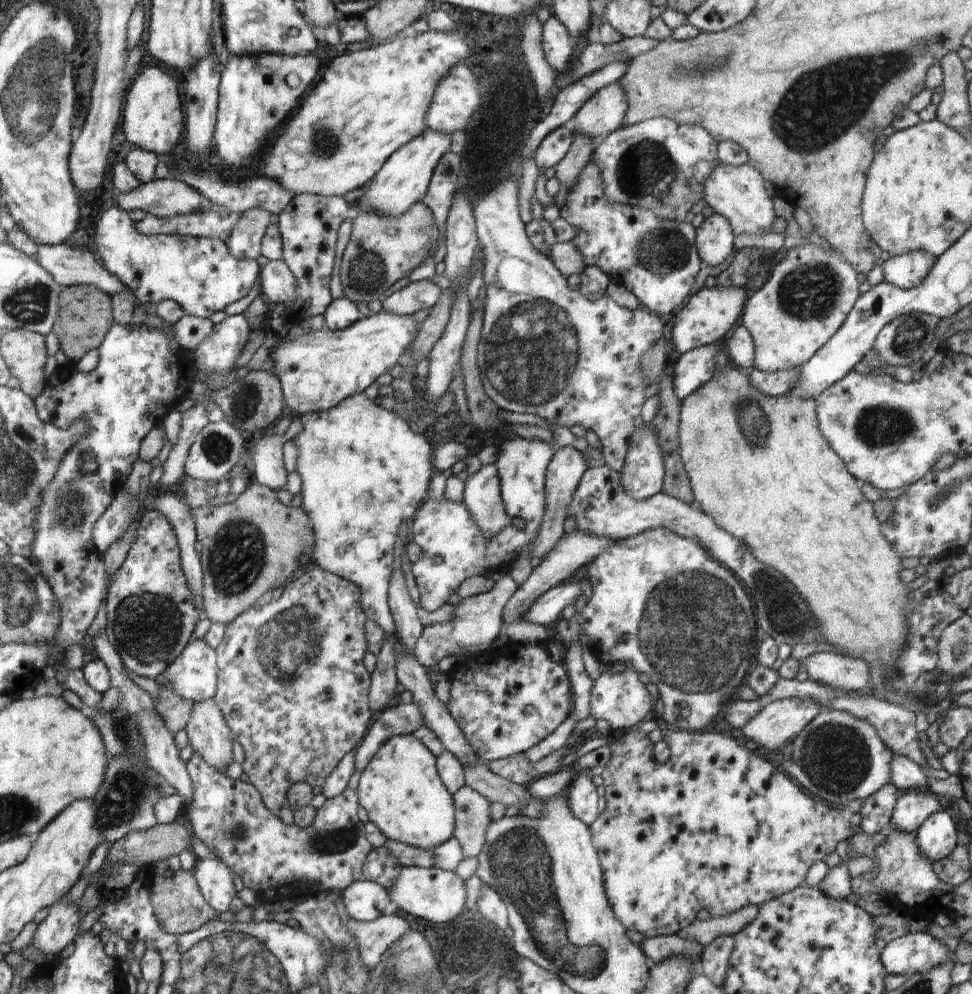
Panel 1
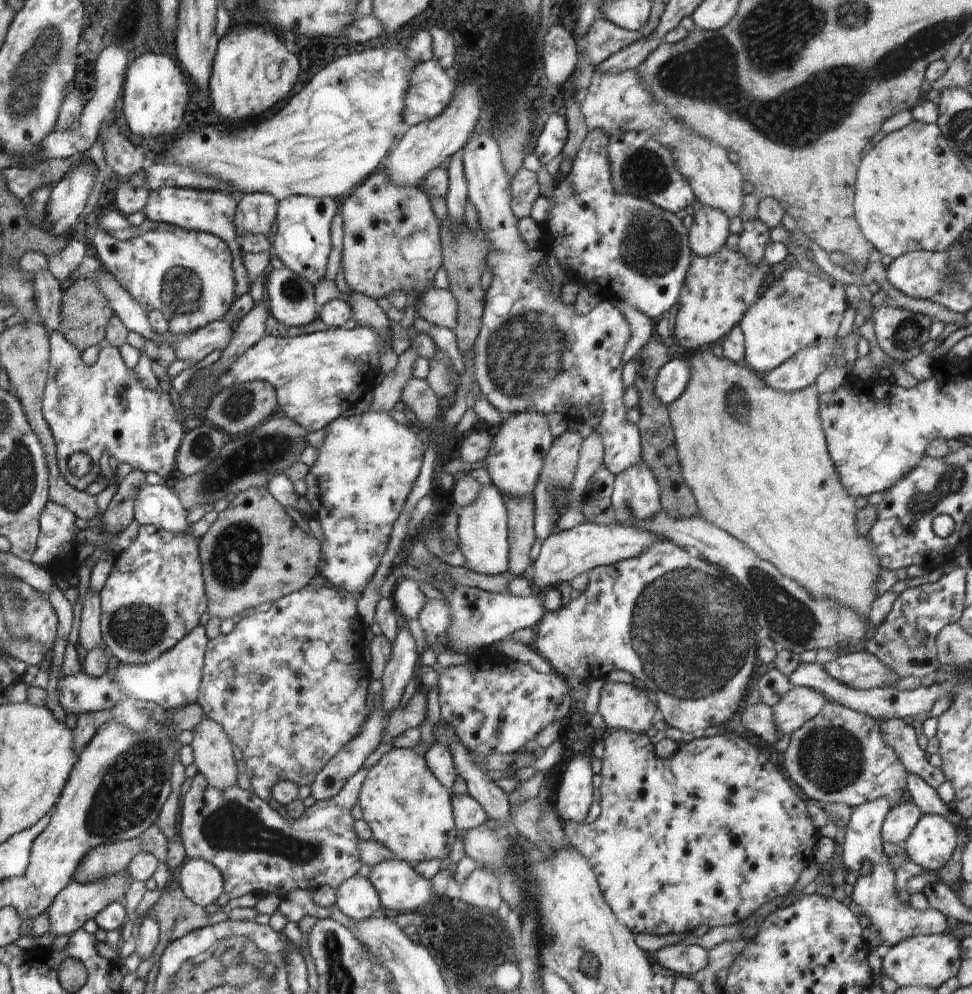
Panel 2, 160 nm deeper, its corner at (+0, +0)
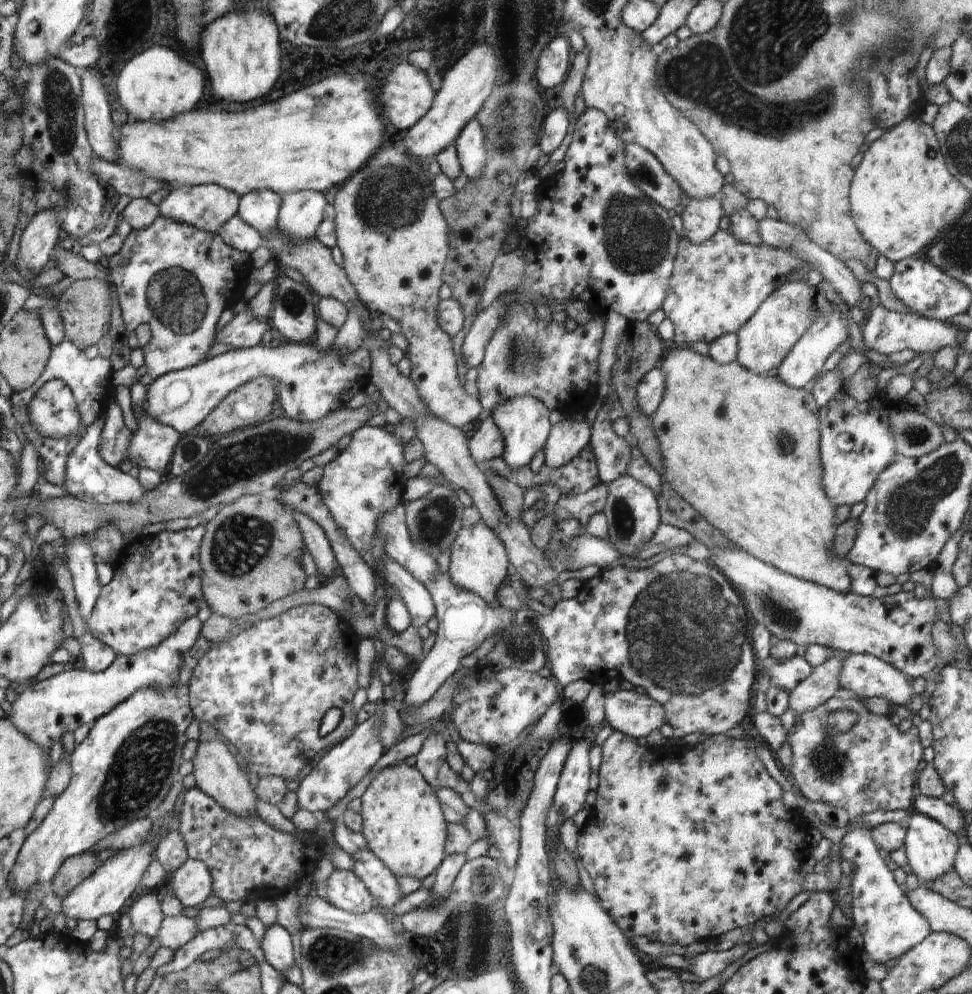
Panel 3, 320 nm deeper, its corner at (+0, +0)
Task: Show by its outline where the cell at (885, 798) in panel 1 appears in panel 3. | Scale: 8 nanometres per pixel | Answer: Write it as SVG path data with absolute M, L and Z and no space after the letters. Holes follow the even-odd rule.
M850 824L840 844L841 859L854 863L852 893L849 901L851 924L862 932L864 953L874 962L883 964L914 948L932 933L926 918L910 904L904 888L895 880L894 872L886 866L884 856L872 840L872 828Z

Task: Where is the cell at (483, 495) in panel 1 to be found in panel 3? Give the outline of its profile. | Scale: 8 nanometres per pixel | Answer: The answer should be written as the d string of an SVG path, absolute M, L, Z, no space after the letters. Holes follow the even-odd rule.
M484 520L474 527L460 528L451 548L447 574L456 586L466 588L472 594L478 594L480 598L484 596L484 600L497 600L498 588L502 586L508 574L506 570L508 570L510 558L506 558L506 550L498 532L495 532L495 529L490 524L486 524Z

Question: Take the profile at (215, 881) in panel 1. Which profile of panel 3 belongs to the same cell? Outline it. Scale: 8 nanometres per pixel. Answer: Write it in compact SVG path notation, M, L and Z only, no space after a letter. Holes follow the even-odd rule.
M188 858L169 878L170 889L175 891L184 907L201 907L202 902L215 892L214 878L200 860Z

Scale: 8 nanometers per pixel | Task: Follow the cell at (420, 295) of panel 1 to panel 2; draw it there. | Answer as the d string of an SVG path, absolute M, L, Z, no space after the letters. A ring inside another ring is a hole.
M448 289L420 292L416 299L416 312L432 326L443 326L453 331L456 328L458 304Z

